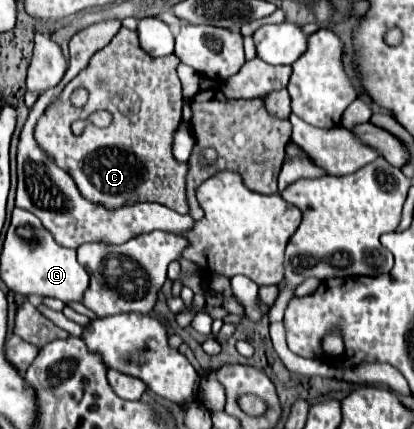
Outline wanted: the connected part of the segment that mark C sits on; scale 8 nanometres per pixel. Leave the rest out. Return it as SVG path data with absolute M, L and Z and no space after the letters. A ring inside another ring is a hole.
M121 28L109 46L105 50L99 50L89 66L81 70L55 98L45 114L39 118L35 126L35 142L45 150L45 154L61 166L69 176L75 180L81 196L95 206L103 206L105 210L115 210L127 204L135 202L157 202L163 204L179 214L187 214L187 196L185 196L185 174L187 174L187 164L179 164L169 146L173 144L173 132L177 130L181 122L181 108L183 108L183 96L181 96L181 82L177 76L177 64L179 60L169 54L165 58L149 58L137 42L137 34L133 30ZM75 88L85 88L89 92L89 100L83 108L75 108L69 102L69 96ZM95 110L107 110L111 112L113 120L109 128L95 128L95 126L85 126L81 134L71 132L71 124L75 120L85 120L91 112Z

